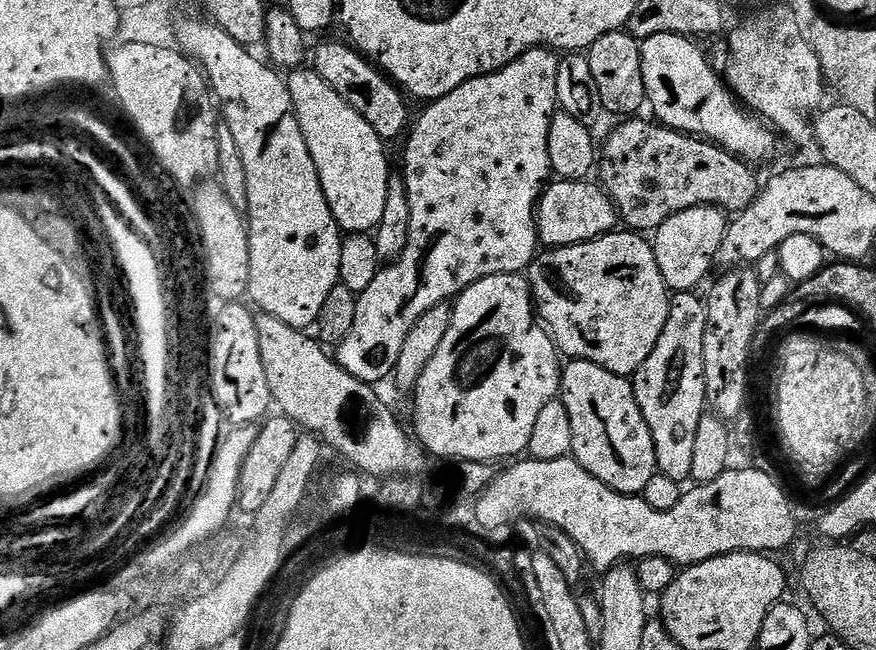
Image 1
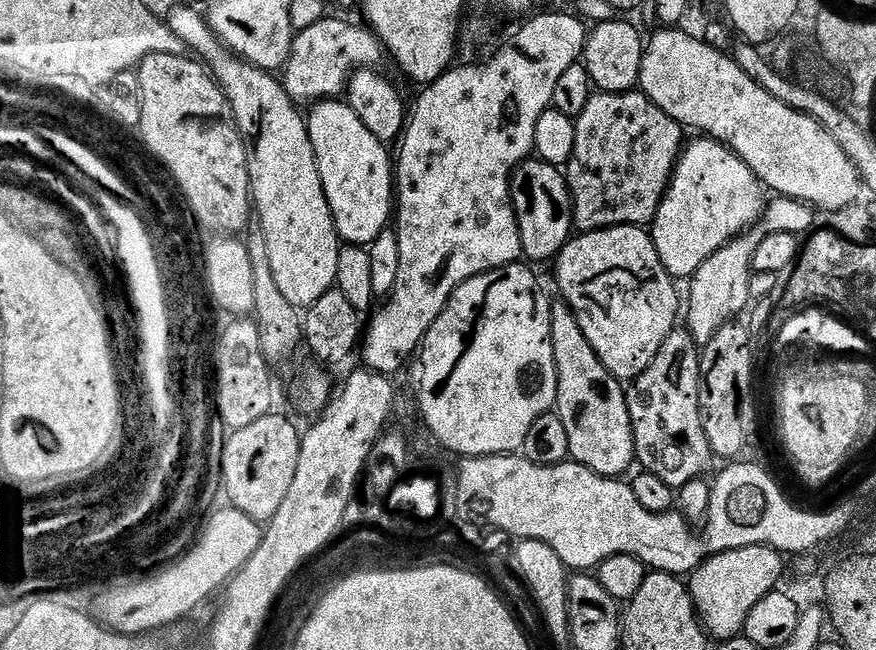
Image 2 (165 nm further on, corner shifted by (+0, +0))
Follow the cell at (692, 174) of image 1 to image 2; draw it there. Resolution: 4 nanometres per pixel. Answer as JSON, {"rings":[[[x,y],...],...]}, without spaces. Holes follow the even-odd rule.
{"rings":[[[639,90],[630,92],[602,92],[597,91],[586,102],[586,110],[582,110],[582,114],[575,117],[576,129],[574,130],[574,154],[568,159],[566,165],[566,179],[568,181],[568,189],[572,195],[572,223],[577,233],[597,232],[603,228],[617,228],[618,226],[626,226],[627,224],[635,224],[637,226],[651,225],[658,214],[658,206],[664,201],[664,195],[668,192],[668,185],[672,183],[672,172],[676,168],[676,163],[680,161],[680,153],[686,147],[686,129],[674,118],[670,118],[670,114],[666,114],[666,110],[662,110],[656,105],[649,96],[645,96]]]}

